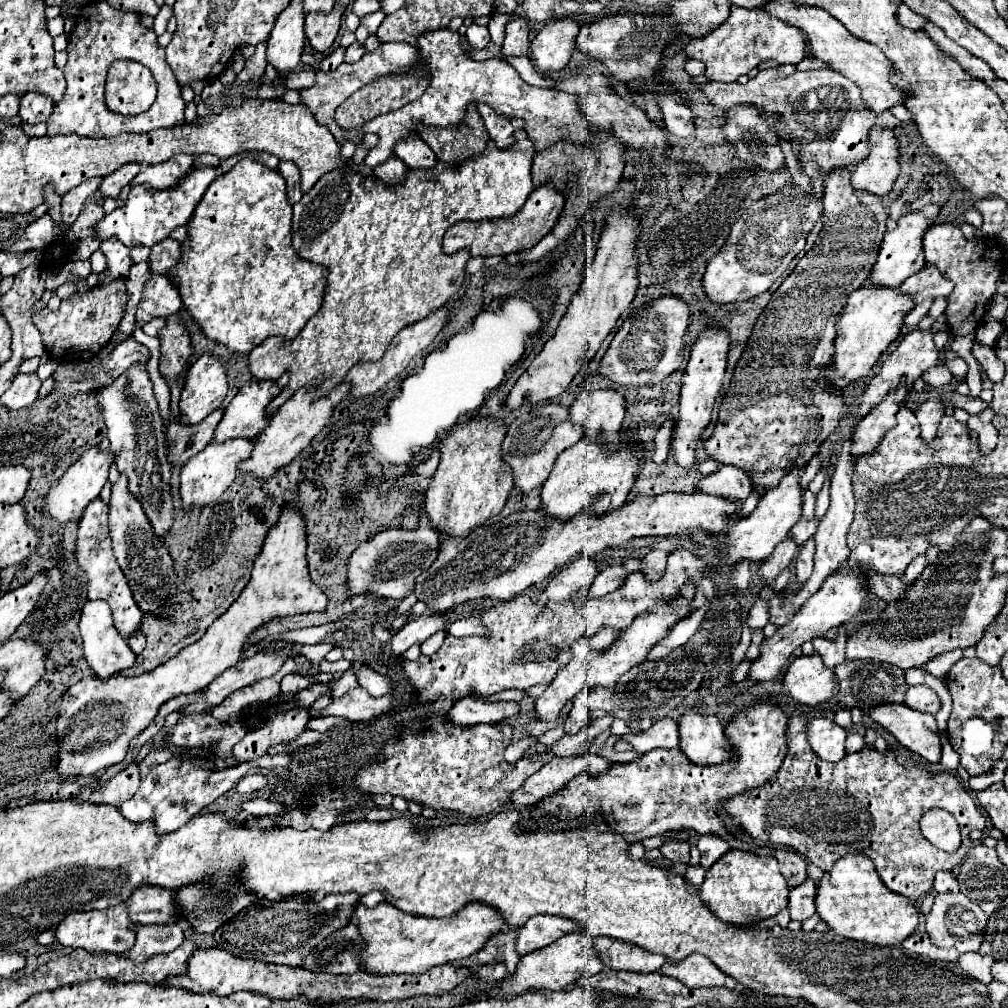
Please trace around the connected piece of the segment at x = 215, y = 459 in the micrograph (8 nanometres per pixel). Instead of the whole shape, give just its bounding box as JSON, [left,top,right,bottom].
[180,439,254,509]

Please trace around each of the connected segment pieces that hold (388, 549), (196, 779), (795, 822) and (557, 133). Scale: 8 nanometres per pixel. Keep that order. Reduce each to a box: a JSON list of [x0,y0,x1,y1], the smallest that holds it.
[[348,527,442,599],[120,753,290,835],[722,713,986,901],[300,29,590,167]]

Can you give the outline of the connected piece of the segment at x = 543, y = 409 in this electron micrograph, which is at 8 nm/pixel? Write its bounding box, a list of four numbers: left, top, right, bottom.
[502,403,584,493]

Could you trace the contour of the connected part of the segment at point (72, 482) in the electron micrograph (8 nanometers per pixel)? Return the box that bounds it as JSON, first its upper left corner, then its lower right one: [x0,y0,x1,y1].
[44,447,114,523]

